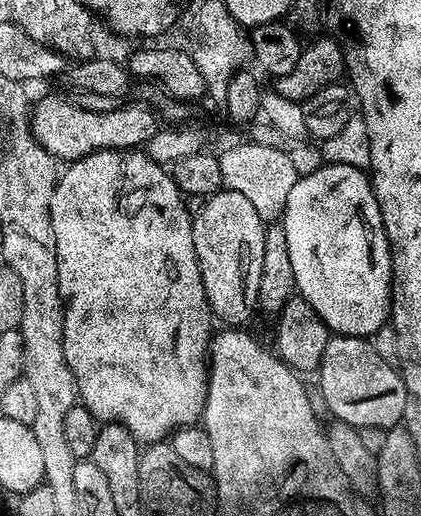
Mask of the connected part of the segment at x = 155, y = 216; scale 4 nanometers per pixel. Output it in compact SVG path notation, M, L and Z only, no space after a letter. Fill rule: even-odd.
M146 150L93 151L80 159L68 162L64 167L67 168L64 171L62 168L61 174L55 180L55 188L53 189L53 197L51 198L51 224L53 225L55 244L57 245L57 273L59 274L59 288L61 289L61 297L63 298L63 348L65 349L65 361L75 378L75 390L78 398L81 400L82 406L91 410L92 415L105 421L114 421L125 425L125 429L129 429L131 436L140 444L146 445L162 440L175 427L194 424L202 416L203 406L207 400L207 369L209 366L209 348L213 338L213 330L211 331L213 316L211 314L211 307L207 304L207 298L205 297L205 285L201 281L201 269L197 261L197 253L193 249L193 229L191 228L193 215L187 210L185 195L175 183L172 172L164 164L158 163L156 159L152 159Z

